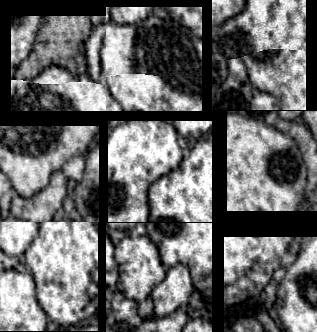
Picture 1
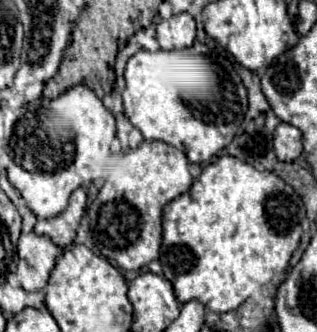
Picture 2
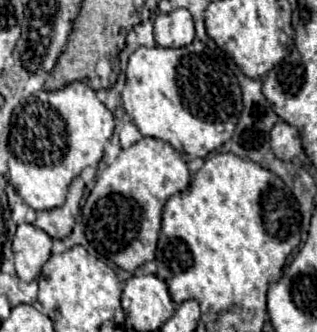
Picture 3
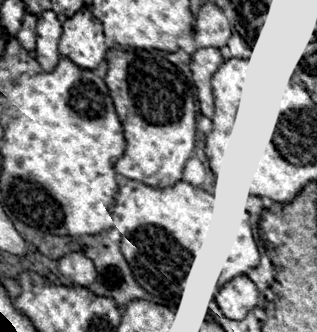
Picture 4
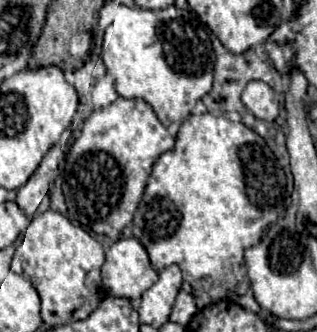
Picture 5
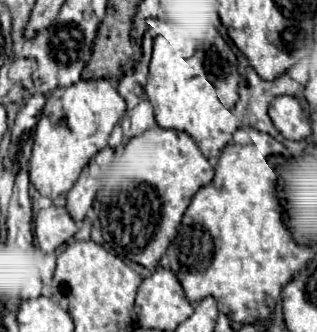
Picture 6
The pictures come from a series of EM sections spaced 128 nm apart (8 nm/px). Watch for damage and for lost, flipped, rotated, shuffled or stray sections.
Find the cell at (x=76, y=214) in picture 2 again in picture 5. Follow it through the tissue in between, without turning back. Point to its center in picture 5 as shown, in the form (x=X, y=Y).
(x=32, y=197)

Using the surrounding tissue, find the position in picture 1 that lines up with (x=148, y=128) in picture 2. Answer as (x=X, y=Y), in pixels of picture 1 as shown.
(x=127, y=96)

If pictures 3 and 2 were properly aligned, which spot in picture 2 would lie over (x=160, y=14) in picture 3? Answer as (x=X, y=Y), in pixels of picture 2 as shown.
(x=160, y=15)

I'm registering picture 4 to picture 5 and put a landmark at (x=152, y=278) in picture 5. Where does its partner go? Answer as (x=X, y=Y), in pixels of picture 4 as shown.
(x=62, y=47)

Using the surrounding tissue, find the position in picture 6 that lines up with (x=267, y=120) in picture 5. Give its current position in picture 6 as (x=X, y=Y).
(x=296, y=139)

